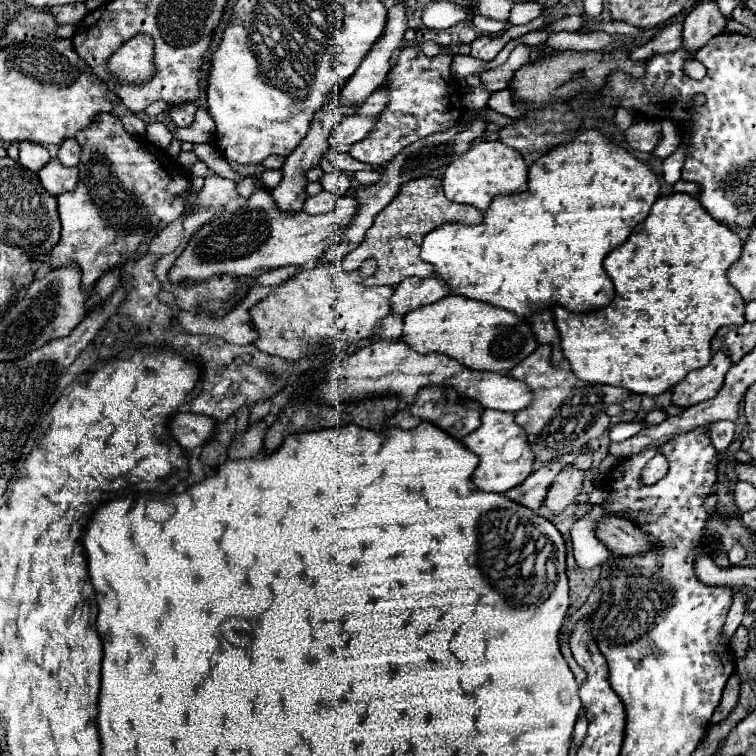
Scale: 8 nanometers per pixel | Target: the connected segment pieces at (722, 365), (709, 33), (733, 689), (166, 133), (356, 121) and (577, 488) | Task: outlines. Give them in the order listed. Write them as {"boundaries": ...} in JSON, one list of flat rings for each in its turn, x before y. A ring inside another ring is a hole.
{"boundaries":[[[726,350,714,352,708,366,690,372,682,382,678,382,672,388,672,402,676,406,688,408,698,402,714,398,718,394,718,390,722,388,724,376,730,366,732,366,732,362,730,362]],[[702,2,684,20,682,48,690,54,700,50,710,38,720,34,726,26,726,18,720,14,718,6,712,2]],[[732,674,726,682,726,688,724,688,724,694,722,694,722,702,714,714,714,722,720,722,724,720,738,704,738,698,740,698,740,676,738,674]],[[150,120,150,122,146,122,146,138,148,138,154,146,166,148,166,146,172,142,172,132,166,128,166,124]],[[346,116,340,126,334,128,334,132,330,134,330,146,338,148,338,150,348,150,354,142,362,140,370,130,372,130,372,122,374,118,370,116]],[[574,466,564,468,552,482,544,504,552,512,562,512,566,506,576,502,578,494,582,492,582,482,584,482,584,474,578,468]]]}

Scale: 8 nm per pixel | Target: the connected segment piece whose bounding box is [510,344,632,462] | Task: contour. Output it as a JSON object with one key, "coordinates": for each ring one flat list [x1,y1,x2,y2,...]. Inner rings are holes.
{"coordinates":[[540,344,528,358,510,370,512,378,528,382,534,390,534,400,524,410,516,412,516,422,526,430,528,442,536,454,536,460,552,462,568,454,578,454,586,444,600,438,610,428,610,416,606,408,628,400,632,394,616,386,592,384,576,378,566,366,552,366,552,346]]}

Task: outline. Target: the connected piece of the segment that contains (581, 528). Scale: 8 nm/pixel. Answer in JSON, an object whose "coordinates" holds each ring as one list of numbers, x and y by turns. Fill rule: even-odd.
{"coordinates":[[596,504,590,508,590,512,586,512,582,518,574,522,572,544,578,566,594,568,594,566,602,566,610,558,608,548,596,538,596,522,608,516,618,516,618,514,610,514,608,510,604,510,604,506]]}

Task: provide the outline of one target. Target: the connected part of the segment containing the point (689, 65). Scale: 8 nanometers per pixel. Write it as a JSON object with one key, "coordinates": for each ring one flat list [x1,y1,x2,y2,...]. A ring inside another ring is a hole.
{"coordinates":[[688,58,688,60,684,62,684,74,686,74,688,78,704,78,704,76,706,76,706,66,704,66,702,62,694,60,694,58]]}

